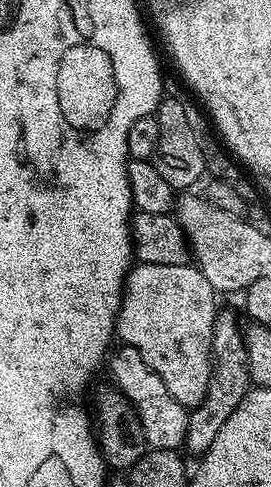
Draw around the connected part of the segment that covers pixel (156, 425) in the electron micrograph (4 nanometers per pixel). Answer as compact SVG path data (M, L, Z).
M121 345L108 356L107 371L113 378L112 386L128 399L137 411L139 421L143 425L145 442L154 451L177 451L184 448L188 433L190 412L163 385L159 373L155 373L143 361L143 357L134 347Z

